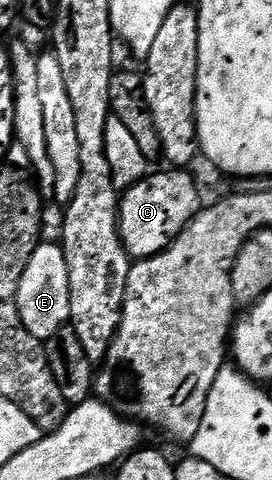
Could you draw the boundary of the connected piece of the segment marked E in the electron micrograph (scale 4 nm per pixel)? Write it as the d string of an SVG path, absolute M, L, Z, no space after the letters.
M42 243L37 246L37 250L33 252L31 259L27 259L27 271L23 271L23 279L19 279L17 306L19 307L19 315L23 319L23 327L27 327L27 331L31 331L31 335L35 335L42 343L48 341L50 337L70 324L71 283L67 275L67 259L60 244L48 245L48 243Z

